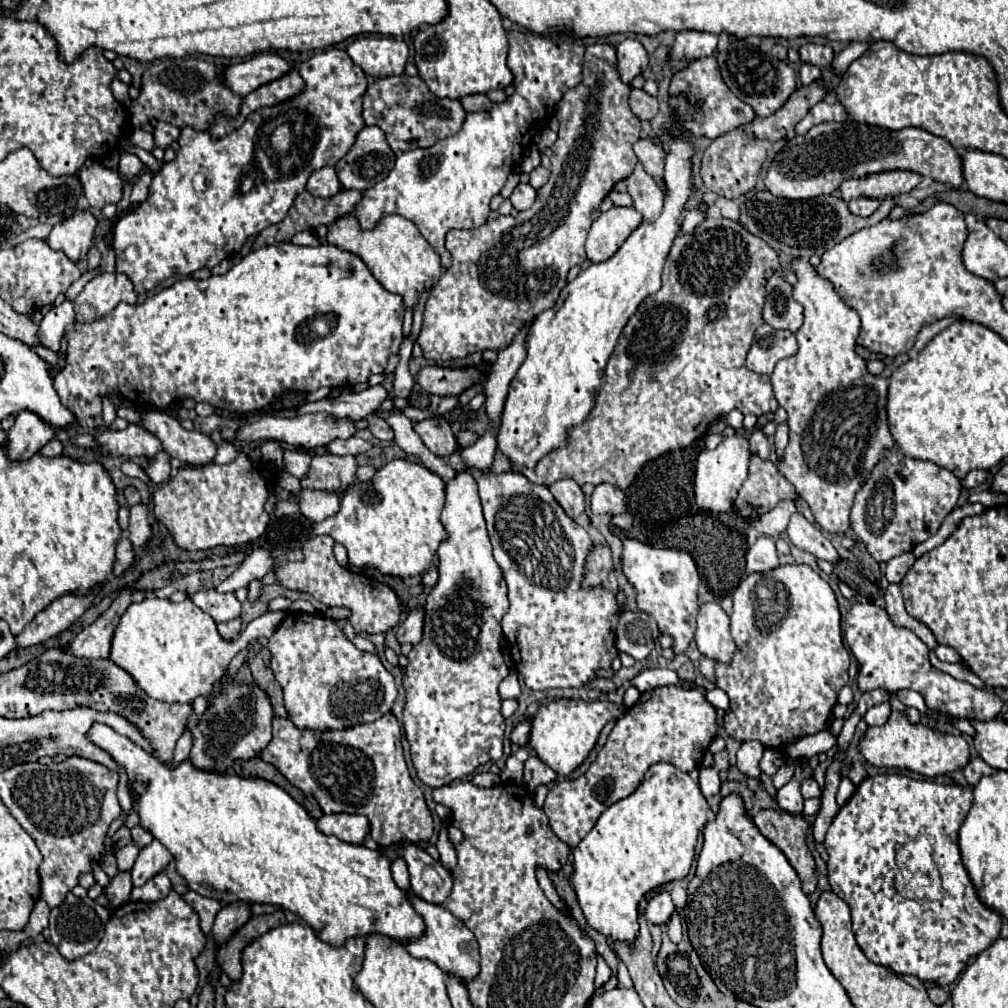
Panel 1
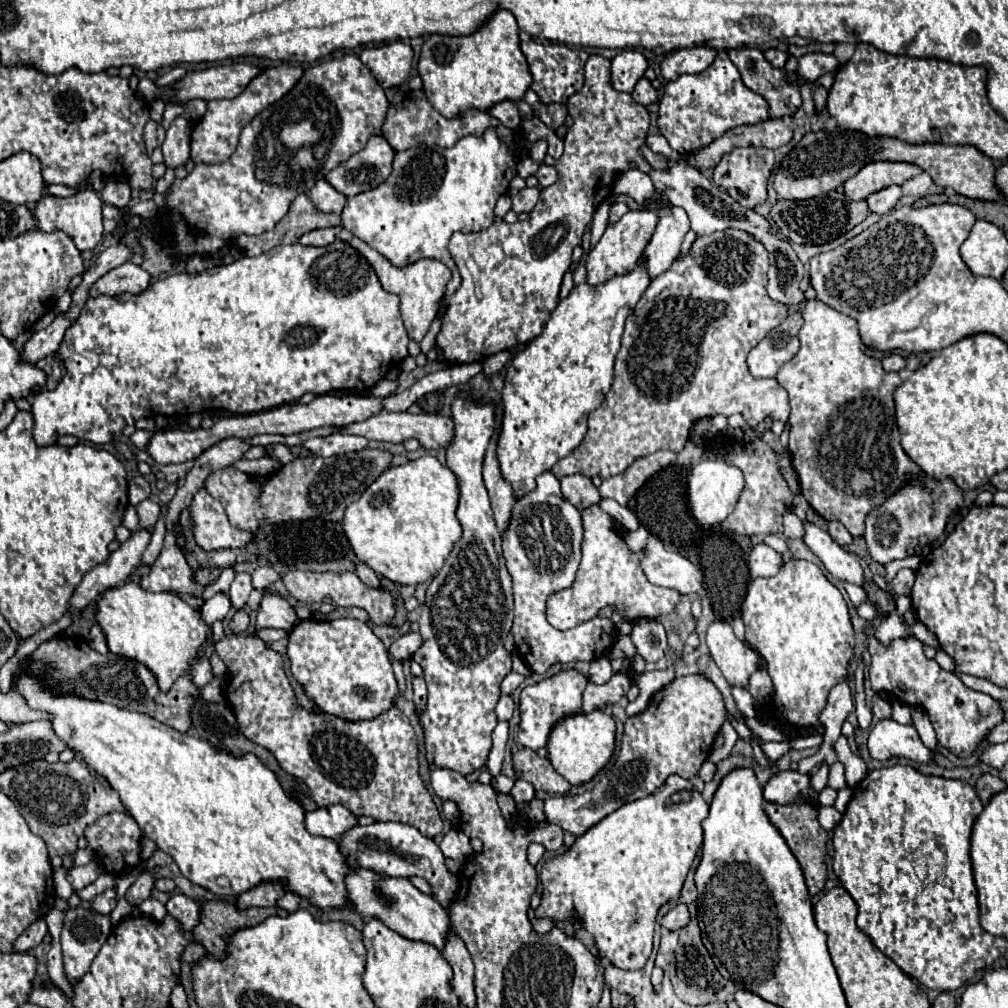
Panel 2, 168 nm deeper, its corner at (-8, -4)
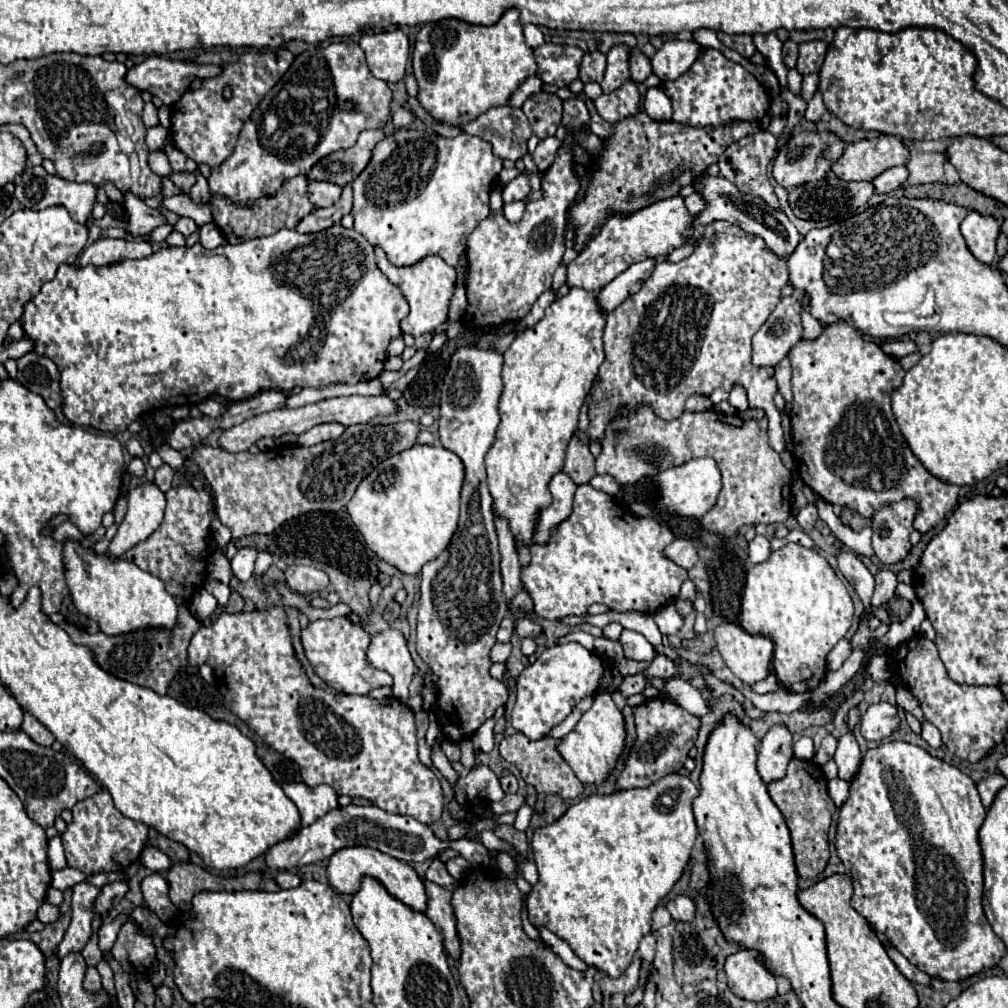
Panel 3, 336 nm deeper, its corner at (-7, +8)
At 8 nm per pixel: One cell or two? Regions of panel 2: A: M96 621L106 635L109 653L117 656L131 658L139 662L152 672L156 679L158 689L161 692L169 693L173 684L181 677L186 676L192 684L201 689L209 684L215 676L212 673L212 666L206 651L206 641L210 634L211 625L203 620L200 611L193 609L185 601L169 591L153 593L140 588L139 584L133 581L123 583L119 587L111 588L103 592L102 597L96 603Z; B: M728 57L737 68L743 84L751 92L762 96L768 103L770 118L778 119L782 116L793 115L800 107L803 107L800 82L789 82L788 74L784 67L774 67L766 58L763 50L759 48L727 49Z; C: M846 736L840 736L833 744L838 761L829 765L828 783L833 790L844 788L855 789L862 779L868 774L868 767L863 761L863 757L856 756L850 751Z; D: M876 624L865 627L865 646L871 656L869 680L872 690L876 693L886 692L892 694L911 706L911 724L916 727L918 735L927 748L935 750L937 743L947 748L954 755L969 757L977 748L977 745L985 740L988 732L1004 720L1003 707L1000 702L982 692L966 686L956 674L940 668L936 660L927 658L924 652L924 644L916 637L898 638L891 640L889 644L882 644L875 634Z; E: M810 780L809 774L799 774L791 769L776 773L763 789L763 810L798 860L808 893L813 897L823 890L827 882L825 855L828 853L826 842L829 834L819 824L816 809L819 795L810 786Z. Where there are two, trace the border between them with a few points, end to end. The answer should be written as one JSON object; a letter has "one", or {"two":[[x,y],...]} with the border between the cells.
{"A":"one","B":"one","C":{"two":[[838,761],[844,767],[844,778],[847,787]]},"D":{"two":[[911,706],[917,705],[926,713],[937,742]]},"E":{"two":[[765,801],[784,805],[793,803],[800,798],[815,805]]}}

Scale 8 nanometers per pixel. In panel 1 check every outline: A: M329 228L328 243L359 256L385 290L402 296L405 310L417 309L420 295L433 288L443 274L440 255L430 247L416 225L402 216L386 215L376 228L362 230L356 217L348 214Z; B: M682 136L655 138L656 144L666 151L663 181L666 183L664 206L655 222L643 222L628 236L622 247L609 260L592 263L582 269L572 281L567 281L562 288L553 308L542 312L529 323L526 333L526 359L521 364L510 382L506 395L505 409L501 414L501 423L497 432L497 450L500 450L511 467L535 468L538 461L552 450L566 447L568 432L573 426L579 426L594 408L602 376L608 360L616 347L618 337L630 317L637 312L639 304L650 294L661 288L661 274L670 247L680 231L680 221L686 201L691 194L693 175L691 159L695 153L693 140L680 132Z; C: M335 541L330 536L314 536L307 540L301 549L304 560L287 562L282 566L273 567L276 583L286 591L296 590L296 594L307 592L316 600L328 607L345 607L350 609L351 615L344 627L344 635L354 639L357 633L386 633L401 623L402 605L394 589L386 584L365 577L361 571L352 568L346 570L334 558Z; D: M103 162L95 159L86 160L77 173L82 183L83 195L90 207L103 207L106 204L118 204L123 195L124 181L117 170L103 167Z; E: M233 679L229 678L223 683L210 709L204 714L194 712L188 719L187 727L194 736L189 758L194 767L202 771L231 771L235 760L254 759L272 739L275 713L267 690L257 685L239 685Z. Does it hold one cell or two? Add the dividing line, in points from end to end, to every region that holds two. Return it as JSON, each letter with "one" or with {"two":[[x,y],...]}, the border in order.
{"A":"one","B":"one","C":"one","D":"one","E":"one"}

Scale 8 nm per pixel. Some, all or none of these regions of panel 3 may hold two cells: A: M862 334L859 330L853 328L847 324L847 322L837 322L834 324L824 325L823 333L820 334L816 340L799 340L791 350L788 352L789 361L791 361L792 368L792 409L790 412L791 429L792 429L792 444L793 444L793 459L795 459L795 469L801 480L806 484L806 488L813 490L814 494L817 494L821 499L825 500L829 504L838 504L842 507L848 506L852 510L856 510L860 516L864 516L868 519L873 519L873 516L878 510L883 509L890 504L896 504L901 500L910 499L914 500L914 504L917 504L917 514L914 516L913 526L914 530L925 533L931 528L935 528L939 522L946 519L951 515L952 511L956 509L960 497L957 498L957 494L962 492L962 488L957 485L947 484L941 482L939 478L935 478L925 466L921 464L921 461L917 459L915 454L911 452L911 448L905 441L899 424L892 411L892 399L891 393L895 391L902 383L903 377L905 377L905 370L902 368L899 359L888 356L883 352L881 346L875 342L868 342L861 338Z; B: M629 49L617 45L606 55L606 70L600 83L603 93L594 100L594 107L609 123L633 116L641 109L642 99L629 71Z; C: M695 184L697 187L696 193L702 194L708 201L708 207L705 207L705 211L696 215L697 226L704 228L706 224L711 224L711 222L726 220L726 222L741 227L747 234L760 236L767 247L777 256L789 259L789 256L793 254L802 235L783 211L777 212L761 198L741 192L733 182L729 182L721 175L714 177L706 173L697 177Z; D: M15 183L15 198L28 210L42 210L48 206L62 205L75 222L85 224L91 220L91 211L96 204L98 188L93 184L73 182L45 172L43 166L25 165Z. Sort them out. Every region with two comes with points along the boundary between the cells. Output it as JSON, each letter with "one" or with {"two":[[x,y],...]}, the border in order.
{"A":"one","B":{"two":[[631,80],[627,79],[619,87],[610,92],[603,93]]},"C":"one","D":"one"}

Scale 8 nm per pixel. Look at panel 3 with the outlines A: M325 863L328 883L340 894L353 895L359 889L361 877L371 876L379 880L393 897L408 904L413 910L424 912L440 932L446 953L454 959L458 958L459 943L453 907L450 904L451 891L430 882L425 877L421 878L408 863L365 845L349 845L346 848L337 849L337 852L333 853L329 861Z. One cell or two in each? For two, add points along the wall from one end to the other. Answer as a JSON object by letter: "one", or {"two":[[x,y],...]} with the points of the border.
{"A":{"two":[[422,878],[421,883],[424,886],[425,893],[424,911]]}}

